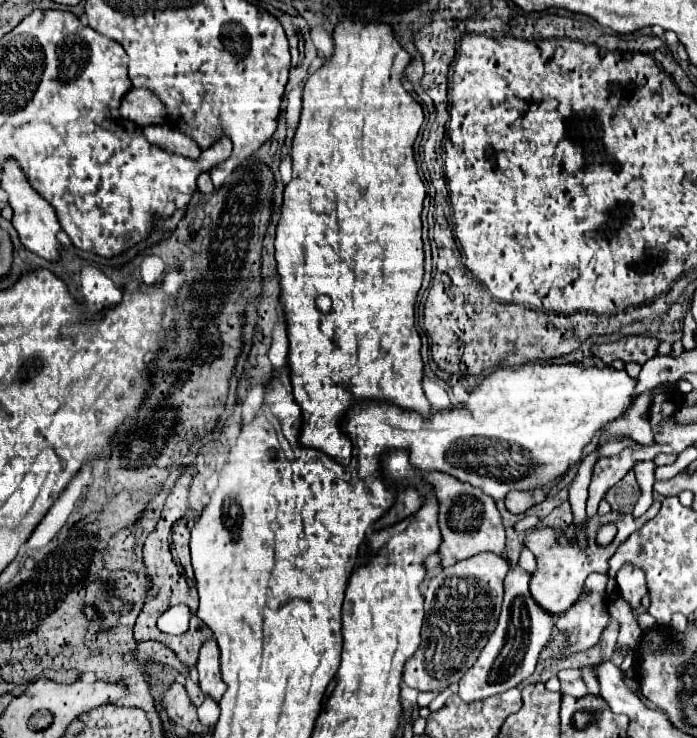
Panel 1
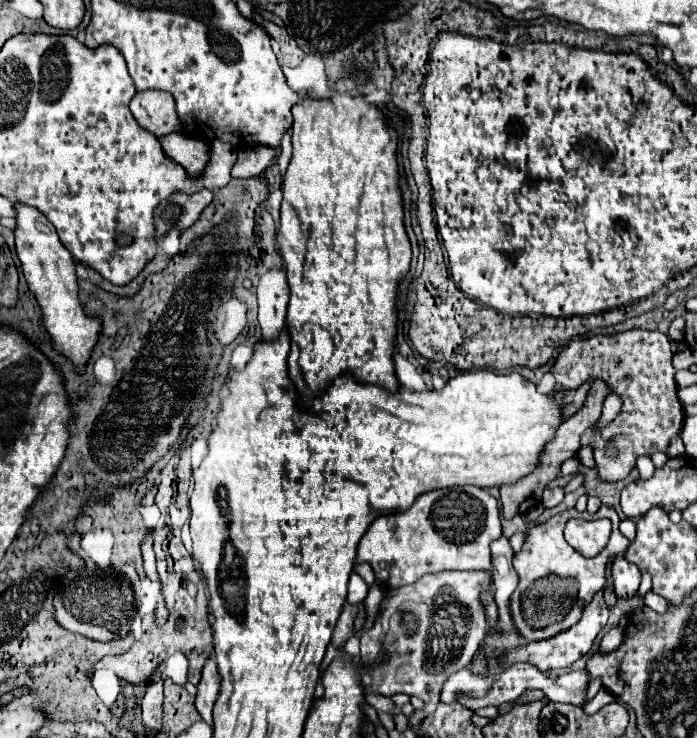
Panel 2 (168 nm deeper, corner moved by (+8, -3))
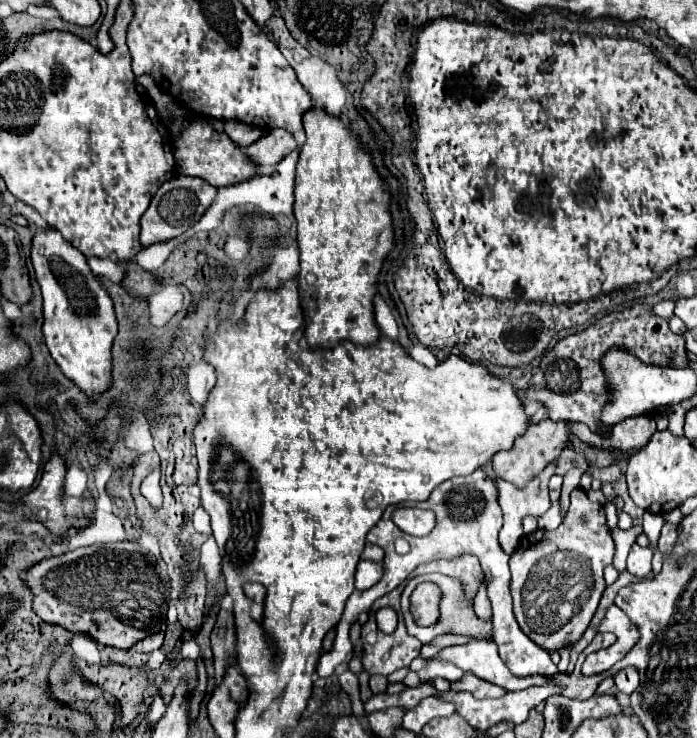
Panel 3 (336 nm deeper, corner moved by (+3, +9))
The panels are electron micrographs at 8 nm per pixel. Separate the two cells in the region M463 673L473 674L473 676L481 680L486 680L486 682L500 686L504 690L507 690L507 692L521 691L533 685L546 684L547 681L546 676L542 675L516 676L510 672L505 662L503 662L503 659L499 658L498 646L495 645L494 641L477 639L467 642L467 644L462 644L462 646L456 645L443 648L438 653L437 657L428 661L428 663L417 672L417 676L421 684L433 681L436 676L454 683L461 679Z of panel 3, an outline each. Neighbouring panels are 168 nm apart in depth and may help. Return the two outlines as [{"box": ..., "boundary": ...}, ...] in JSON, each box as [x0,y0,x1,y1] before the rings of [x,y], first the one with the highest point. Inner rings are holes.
[{"box":[438,640,546,692],"boundary":[[[471,640],[462,646],[449,646],[438,653],[438,658],[452,662],[464,673],[473,674],[481,680],[500,686],[507,692],[521,691],[546,684],[542,675],[516,676],[499,658],[498,646],[494,641]]]},{"box":[417,657,464,684],"boundary":[[[435,657],[428,661],[428,663],[417,672],[417,676],[421,684],[433,681],[436,676],[454,683],[461,679],[463,673],[464,672],[455,666],[455,664],[452,664],[452,662]]]}]

